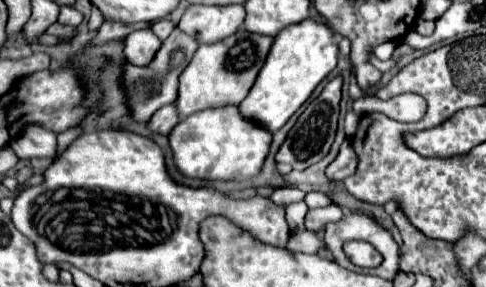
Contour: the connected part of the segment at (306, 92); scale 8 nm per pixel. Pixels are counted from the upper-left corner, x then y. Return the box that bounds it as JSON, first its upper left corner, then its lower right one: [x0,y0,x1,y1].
[239,18,339,132]

